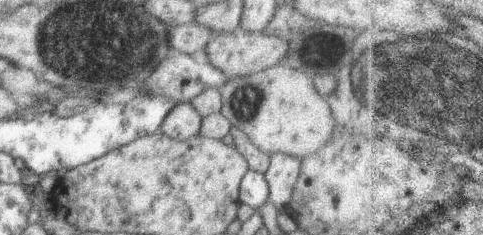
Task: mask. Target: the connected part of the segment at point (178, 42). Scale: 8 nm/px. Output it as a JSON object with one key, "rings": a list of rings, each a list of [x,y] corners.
{"rings":[[[196,23],[180,24],[178,27],[168,29],[168,43],[174,51],[182,51],[194,55],[196,51],[204,49],[208,39],[212,39],[212,29],[200,27]]]}

